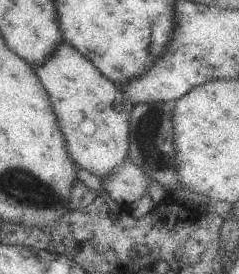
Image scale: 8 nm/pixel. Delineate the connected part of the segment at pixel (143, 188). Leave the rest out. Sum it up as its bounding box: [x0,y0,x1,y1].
[101,160,149,204]

